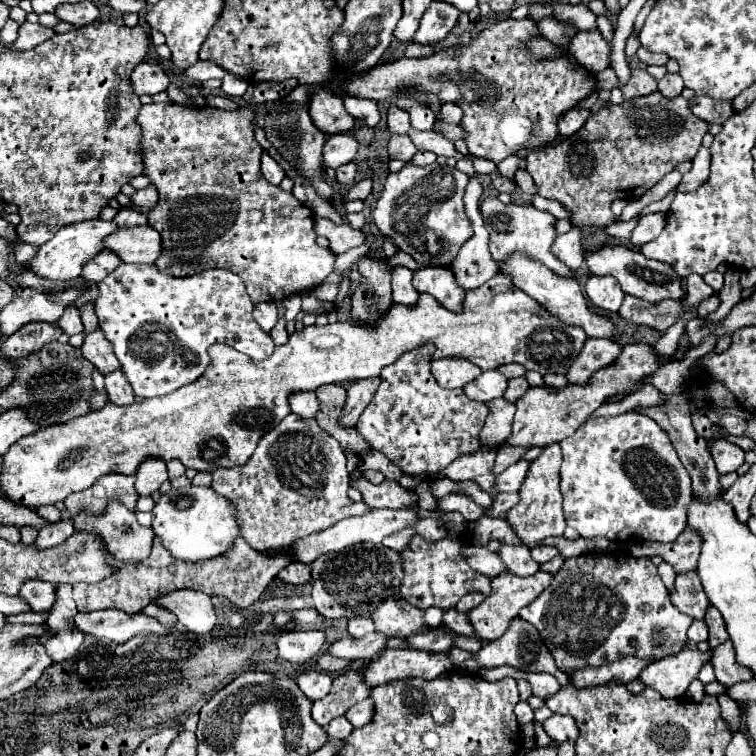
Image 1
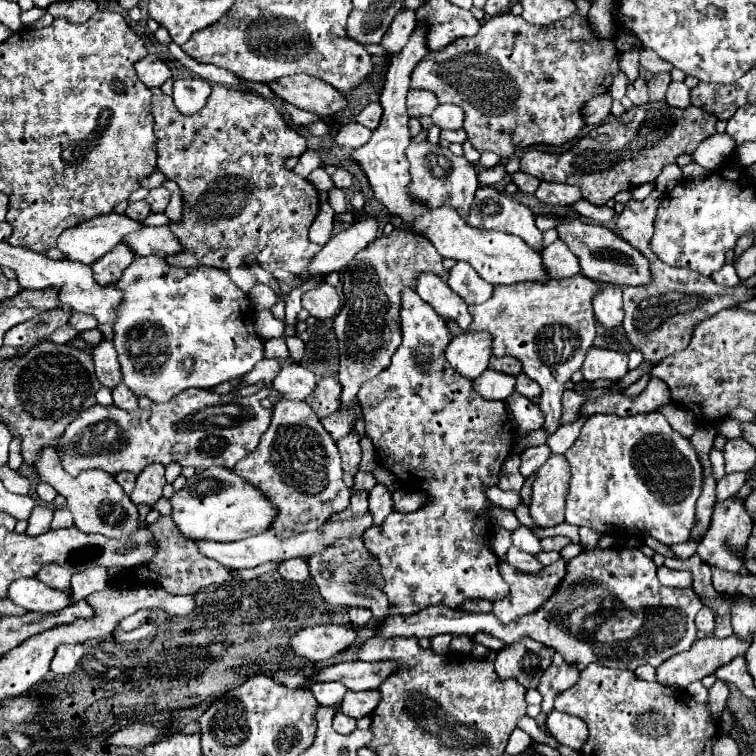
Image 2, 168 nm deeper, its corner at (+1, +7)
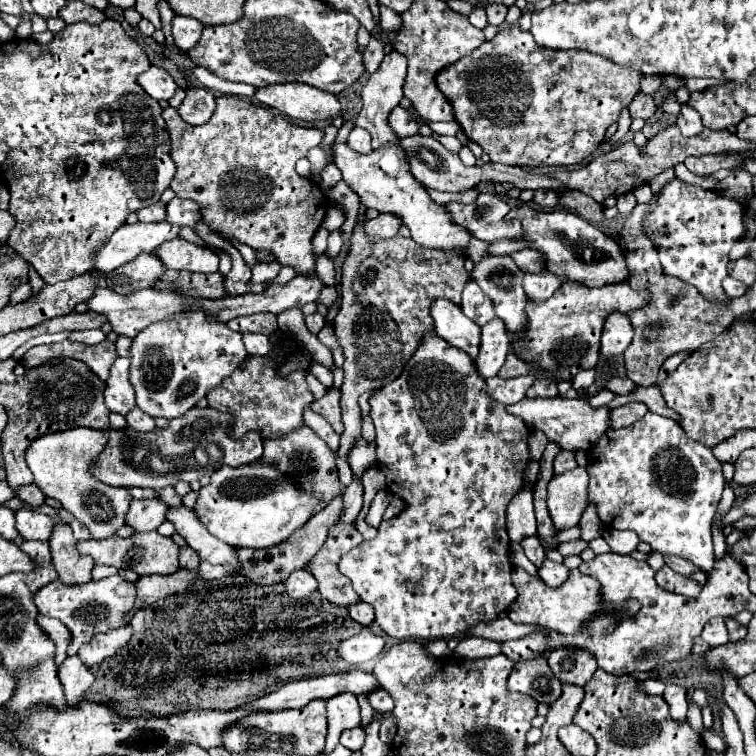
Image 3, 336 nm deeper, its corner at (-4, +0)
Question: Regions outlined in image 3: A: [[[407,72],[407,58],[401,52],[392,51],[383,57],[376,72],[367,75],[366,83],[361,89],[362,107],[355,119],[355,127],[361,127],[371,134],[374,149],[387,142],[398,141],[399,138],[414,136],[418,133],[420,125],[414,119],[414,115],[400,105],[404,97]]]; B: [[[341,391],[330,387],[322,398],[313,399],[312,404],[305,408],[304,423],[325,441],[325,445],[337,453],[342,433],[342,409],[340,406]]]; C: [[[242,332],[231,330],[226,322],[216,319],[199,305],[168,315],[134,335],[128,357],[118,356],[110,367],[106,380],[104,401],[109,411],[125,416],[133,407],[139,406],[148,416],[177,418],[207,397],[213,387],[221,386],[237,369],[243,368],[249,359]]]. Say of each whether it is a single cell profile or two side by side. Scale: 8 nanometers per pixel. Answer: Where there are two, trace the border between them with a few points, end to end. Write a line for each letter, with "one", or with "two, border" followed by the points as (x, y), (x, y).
A: two, border (399, 105), (395, 106), (385, 118), (387, 125), (399, 137)
B: two, border (307, 407), (318, 413), (339, 435)
C: two, border (128, 356), (129, 380), (136, 404)

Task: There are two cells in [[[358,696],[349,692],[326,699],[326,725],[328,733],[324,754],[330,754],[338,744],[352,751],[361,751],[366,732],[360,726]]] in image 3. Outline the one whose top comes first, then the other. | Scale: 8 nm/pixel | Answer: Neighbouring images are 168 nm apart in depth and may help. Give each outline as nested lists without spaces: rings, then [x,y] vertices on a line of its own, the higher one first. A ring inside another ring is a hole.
[[[344,692],[326,699],[328,733],[324,754],[330,754],[340,744],[340,737],[343,731],[360,726],[360,705],[357,697],[349,692]]]
[[[356,726],[356,728],[350,728],[349,730],[343,731],[340,737],[340,744],[345,748],[352,751],[361,751],[361,747],[365,743],[366,732],[362,726]]]

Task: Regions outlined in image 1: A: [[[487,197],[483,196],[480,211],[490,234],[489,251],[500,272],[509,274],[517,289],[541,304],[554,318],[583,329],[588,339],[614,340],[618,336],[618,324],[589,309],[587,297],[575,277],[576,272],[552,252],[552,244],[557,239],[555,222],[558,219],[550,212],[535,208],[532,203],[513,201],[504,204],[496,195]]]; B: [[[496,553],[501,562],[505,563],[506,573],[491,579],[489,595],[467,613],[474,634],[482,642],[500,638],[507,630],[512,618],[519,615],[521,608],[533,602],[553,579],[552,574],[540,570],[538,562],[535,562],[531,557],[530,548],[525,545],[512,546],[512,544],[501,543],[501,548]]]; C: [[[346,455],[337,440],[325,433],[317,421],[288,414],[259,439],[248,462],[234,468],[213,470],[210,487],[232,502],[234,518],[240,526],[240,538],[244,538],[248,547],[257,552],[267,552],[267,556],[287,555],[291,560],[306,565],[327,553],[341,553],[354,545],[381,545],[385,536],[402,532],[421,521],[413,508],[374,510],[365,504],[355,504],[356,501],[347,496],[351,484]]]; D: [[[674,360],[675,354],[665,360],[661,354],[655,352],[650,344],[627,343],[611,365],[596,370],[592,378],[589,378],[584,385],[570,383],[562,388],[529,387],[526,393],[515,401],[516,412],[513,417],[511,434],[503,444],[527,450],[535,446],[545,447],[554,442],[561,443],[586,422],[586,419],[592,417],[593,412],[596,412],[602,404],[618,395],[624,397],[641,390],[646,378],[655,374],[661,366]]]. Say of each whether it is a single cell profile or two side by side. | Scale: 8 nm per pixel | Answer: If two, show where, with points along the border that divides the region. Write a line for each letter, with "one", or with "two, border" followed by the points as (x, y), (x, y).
A: two, border (498, 263), (513, 253), (524, 253), (555, 273), (575, 279)
B: two, border (539, 568), (534, 573), (525, 576), (506, 573)
C: two, border (373, 510), (340, 519), (324, 529), (298, 537), (284, 546), (270, 547), (266, 551)
D: one

